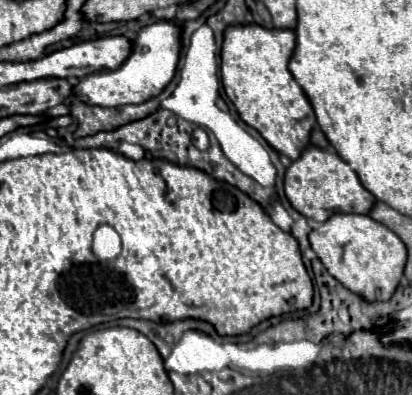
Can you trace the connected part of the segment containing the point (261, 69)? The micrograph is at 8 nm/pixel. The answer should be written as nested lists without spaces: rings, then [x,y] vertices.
[[[230,24],[224,30],[224,42],[222,42],[222,50],[220,50],[222,86],[224,86],[224,92],[230,98],[230,102],[236,106],[238,116],[250,128],[258,130],[260,136],[276,152],[288,156],[290,160],[296,160],[300,156],[300,152],[308,146],[310,130],[316,122],[314,110],[312,110],[304,90],[298,86],[298,82],[292,78],[292,74],[288,70],[288,62],[290,62],[290,56],[294,52],[294,44],[296,44],[296,36],[288,28],[270,30],[270,28],[262,28],[258,24]]]

